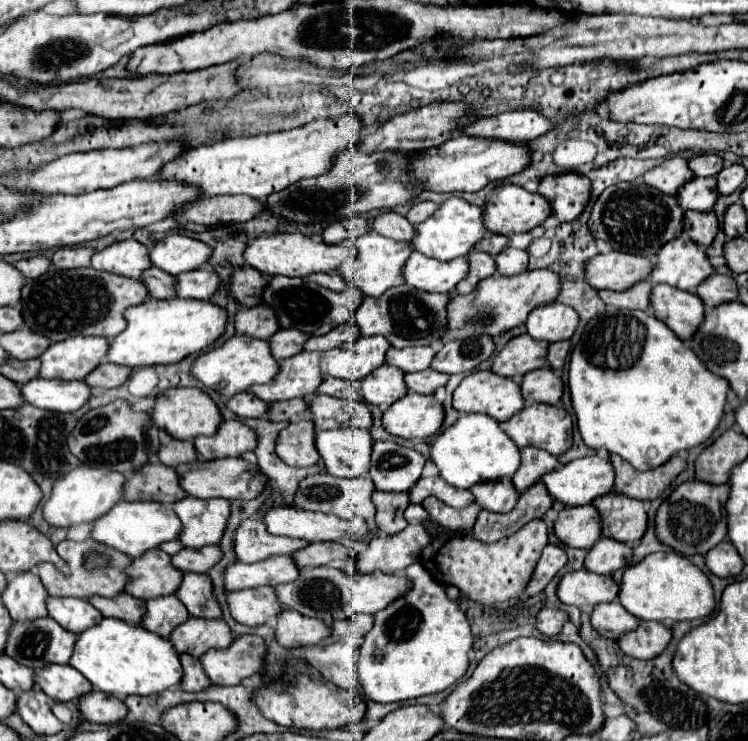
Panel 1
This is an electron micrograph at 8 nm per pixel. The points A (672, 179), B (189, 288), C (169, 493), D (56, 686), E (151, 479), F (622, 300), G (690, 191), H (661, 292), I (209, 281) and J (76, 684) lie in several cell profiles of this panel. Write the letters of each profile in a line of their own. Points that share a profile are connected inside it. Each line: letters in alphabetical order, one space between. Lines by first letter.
A
B I
C E
D J
F
G
H

